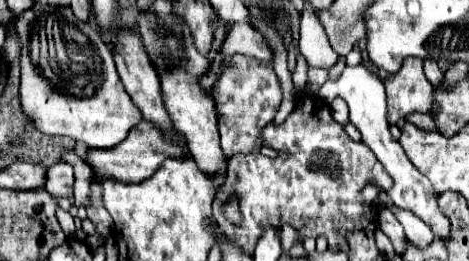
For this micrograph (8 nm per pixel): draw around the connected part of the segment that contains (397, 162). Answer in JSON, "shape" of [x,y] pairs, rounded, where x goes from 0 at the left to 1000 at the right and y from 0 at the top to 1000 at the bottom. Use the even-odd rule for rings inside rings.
{"shape":[[[736,257],[736,272],[727,280],[727,295],[719,310],[697,310],[680,341],[680,372],[689,387],[710,387],[714,372],[736,379],[736,395],[744,402],[744,464],[761,487],[761,502],[770,510],[770,540],[783,548],[783,563],[800,586],[800,602],[808,609],[808,625],[821,640],[821,655],[838,686],[838,724],[829,732],[834,770],[851,801],[876,808],[906,862],[915,862],[915,877],[923,885],[928,916],[953,923],[962,908],[962,854],[936,808],[936,793],[932,793],[932,747],[928,747],[919,701],[910,693],[910,678],[902,678],[876,632],[876,617],[868,609],[859,563],[846,540],[834,533],[829,471],[825,471],[825,402],[821,402],[821,333],[817,333],[817,310],[800,280],[791,280],[787,264],[778,264],[778,257]]]}

